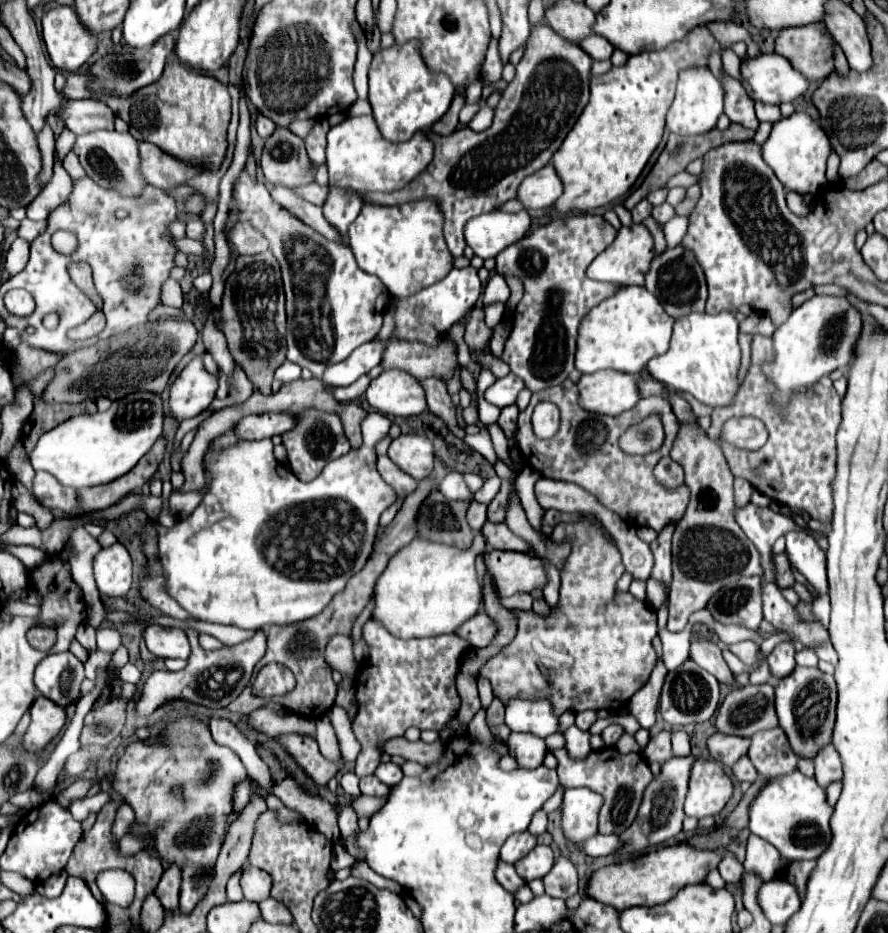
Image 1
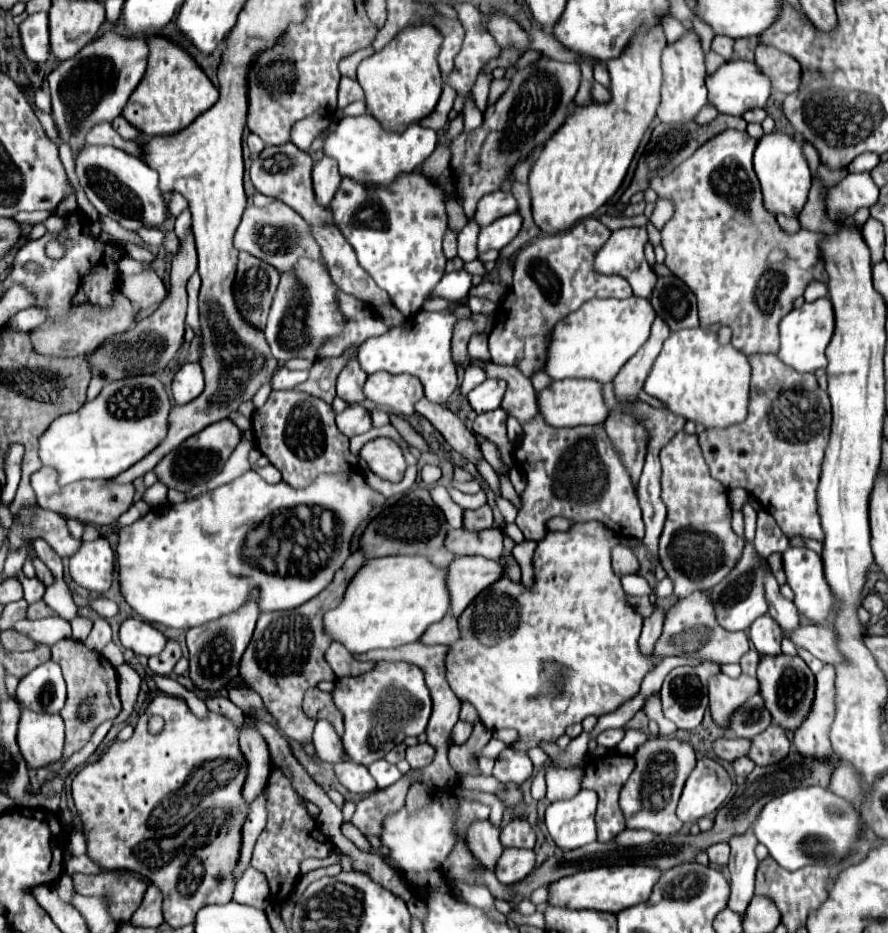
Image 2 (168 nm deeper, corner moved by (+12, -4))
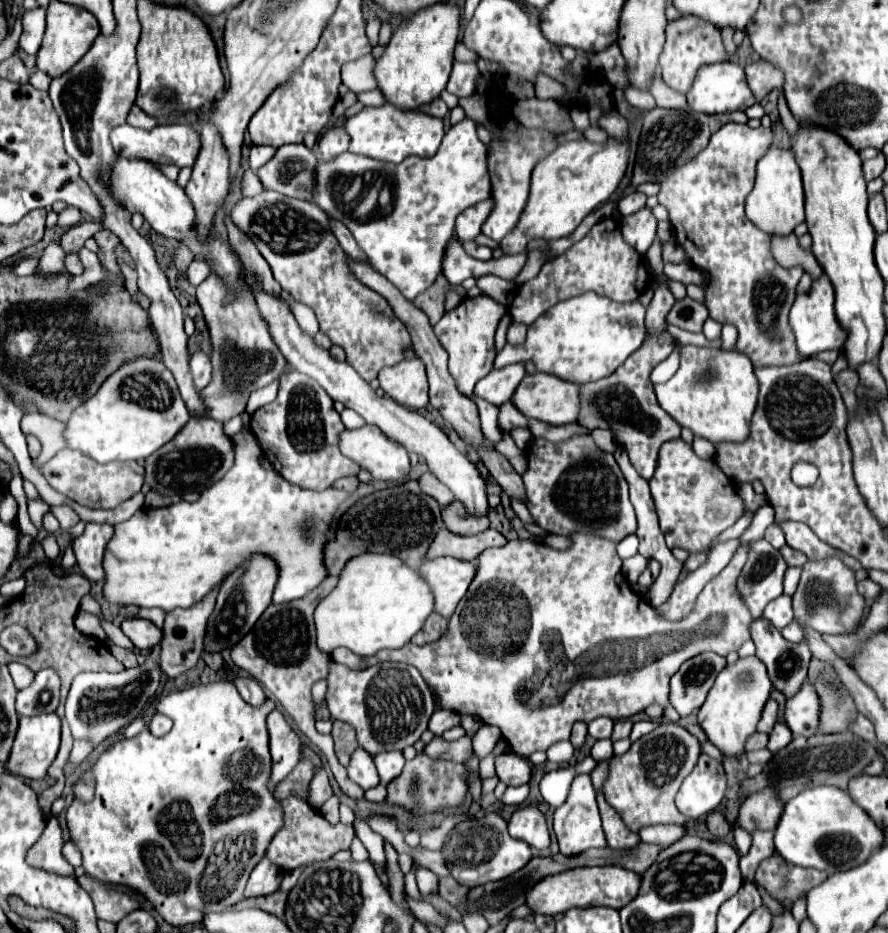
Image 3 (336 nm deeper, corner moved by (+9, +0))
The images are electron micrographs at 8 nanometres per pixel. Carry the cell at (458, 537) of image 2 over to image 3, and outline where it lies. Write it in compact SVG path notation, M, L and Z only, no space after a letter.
M441 528L437 536L433 538L433 544L429 546L425 560L437 558L437 556L451 556L457 560L475 560L483 550L493 546L503 546L503 544L505 544L505 536L493 528L475 536L459 536L449 532L447 528Z

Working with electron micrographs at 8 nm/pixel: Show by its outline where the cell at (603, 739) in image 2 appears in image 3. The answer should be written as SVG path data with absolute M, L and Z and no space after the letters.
M617 720L617 722L615 722L615 728L613 728L613 736L611 736L611 740L629 738L631 728L633 728L633 722L631 722L631 720Z

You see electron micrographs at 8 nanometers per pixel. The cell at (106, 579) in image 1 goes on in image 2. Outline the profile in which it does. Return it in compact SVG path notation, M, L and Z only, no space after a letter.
M108 540L82 542L80 550L70 558L70 576L78 586L90 592L108 592L114 578L114 552Z

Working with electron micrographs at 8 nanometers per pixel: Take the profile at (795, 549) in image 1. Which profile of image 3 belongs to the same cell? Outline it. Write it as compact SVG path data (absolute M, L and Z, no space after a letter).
M839 558L819 562L807 560L797 592L793 594L793 612L799 624L809 626L819 634L849 634L859 626L863 608L865 598L855 588L853 570L849 570Z

